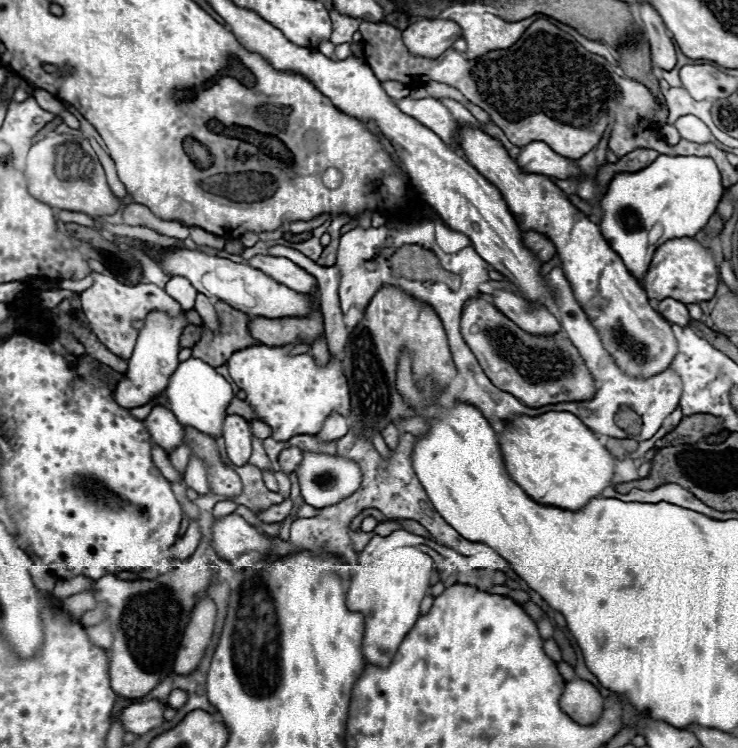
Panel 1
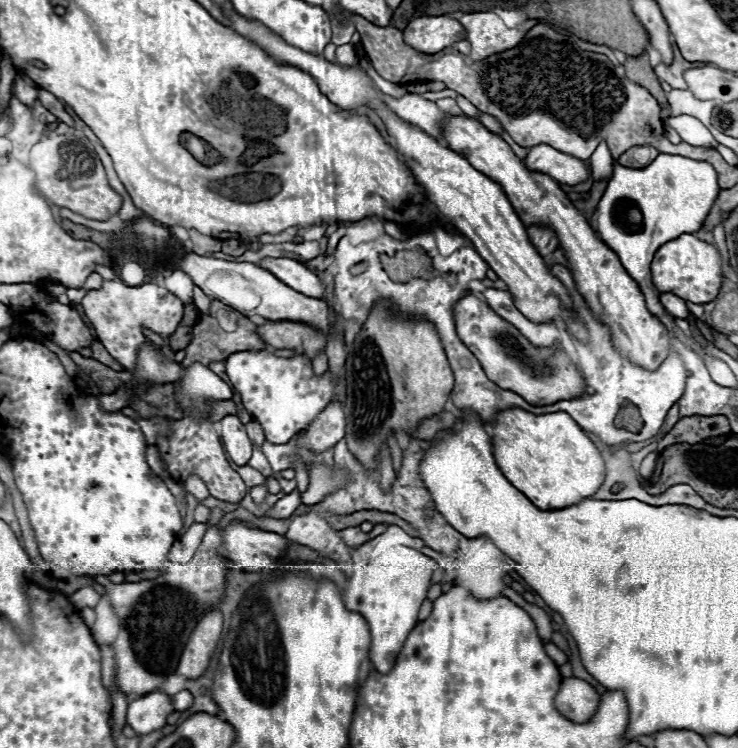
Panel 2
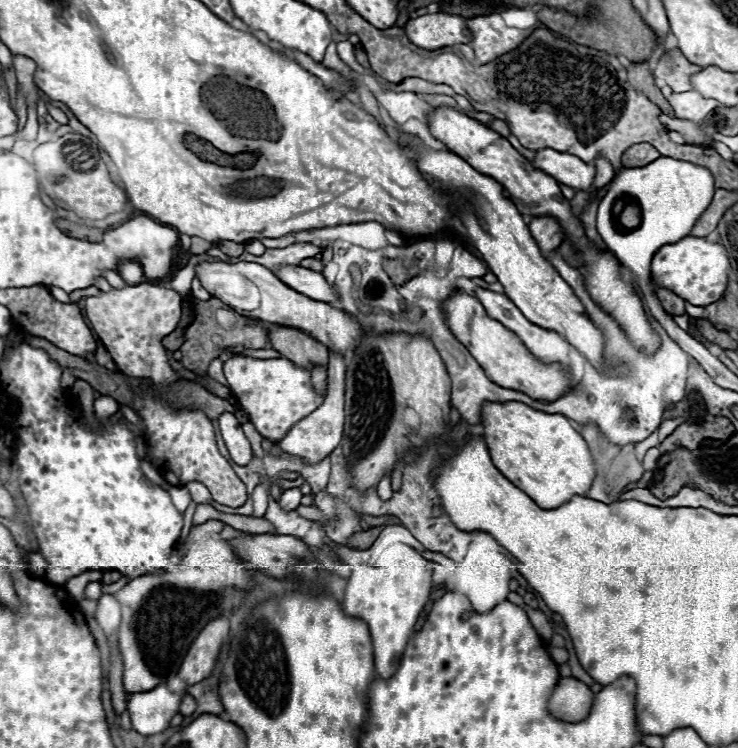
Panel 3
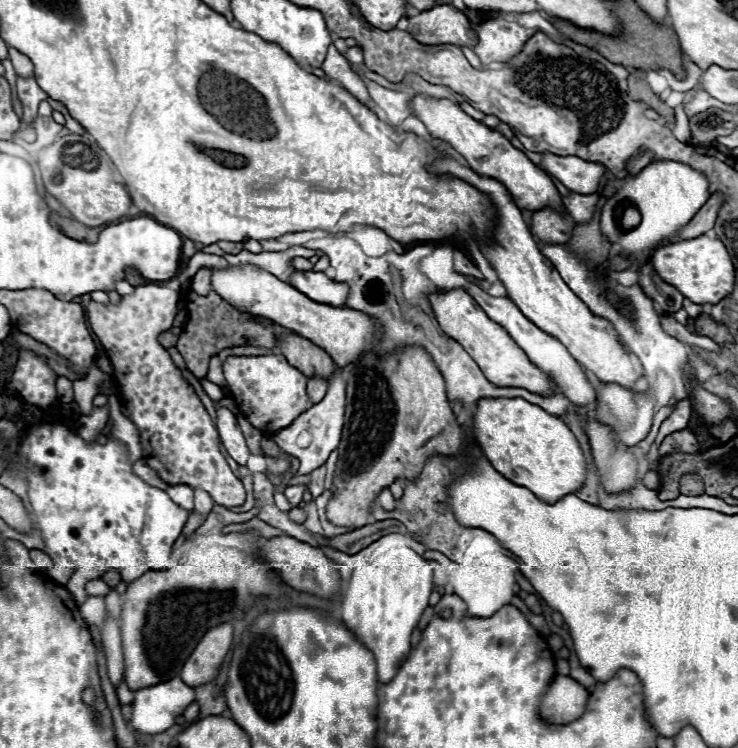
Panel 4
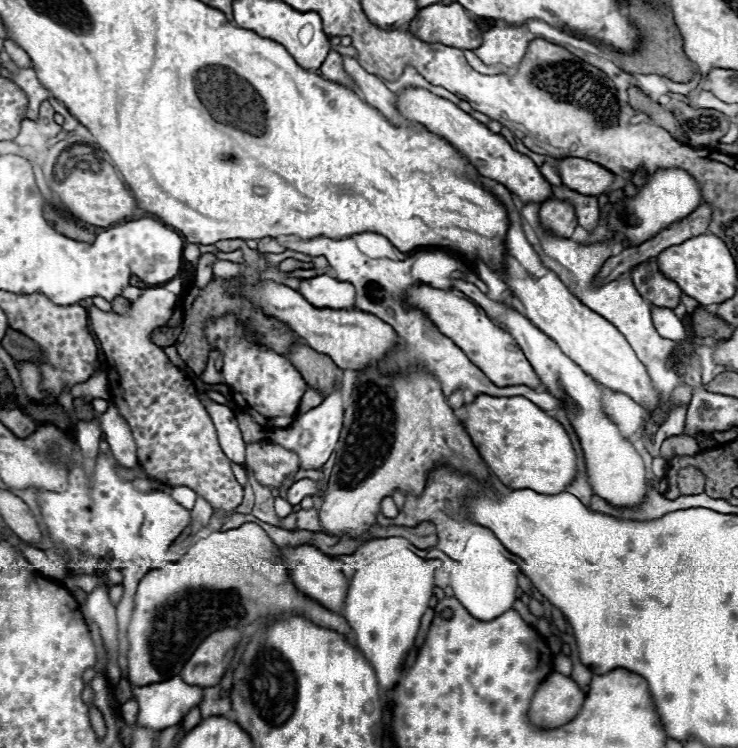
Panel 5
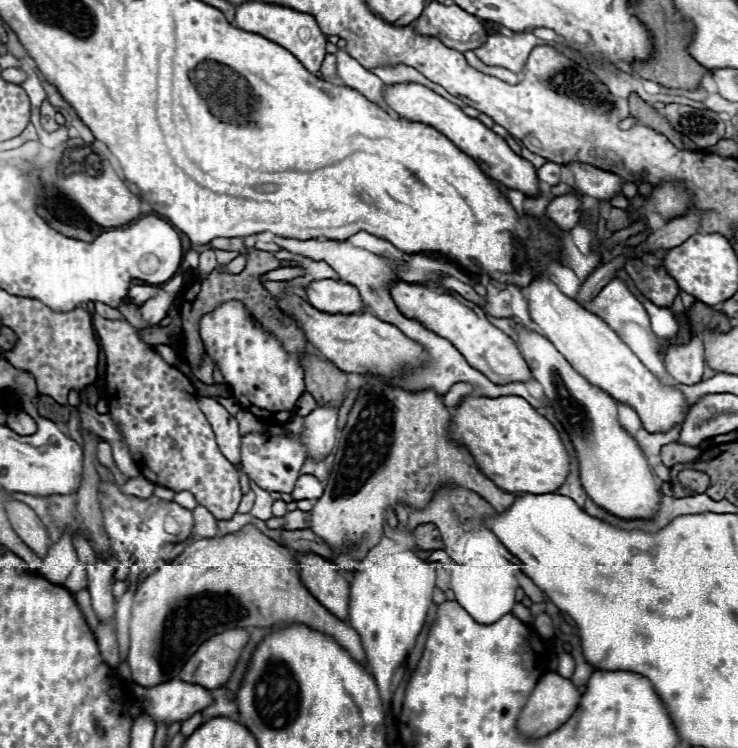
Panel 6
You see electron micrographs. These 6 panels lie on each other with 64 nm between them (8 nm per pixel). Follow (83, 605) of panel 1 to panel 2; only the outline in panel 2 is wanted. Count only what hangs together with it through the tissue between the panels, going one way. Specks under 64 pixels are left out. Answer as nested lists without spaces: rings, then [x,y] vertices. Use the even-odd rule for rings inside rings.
[[[86,586],[86,588],[82,588],[82,590],[78,590],[78,592],[74,592],[74,594],[70,596],[70,602],[72,602],[72,606],[74,606],[76,610],[94,608],[94,606],[98,604],[98,600],[100,600],[100,594],[98,594],[92,586]]]

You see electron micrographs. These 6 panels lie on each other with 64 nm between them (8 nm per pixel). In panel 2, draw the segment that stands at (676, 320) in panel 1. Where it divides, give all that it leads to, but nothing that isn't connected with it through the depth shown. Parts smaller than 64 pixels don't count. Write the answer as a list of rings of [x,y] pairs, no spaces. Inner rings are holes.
[[[664,292],[664,294],[660,294],[660,302],[662,302],[662,306],[666,308],[666,312],[672,314],[674,318],[688,318],[686,302],[684,302],[682,298],[678,298],[676,294]]]

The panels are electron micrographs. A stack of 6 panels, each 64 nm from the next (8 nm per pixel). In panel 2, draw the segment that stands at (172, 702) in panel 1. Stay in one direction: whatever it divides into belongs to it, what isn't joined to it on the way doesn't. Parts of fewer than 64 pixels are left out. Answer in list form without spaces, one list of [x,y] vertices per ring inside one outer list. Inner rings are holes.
[[[188,690],[174,694],[174,696],[172,696],[172,700],[174,700],[174,710],[178,710],[178,712],[188,710],[188,708],[192,706],[192,702],[194,702],[194,698],[192,698],[192,694],[190,694]]]

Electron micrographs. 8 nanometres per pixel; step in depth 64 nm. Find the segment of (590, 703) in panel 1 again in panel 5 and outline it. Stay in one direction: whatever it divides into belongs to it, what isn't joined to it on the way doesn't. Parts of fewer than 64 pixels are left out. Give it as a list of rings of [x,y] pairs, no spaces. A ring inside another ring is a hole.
[[[552,672],[544,678],[544,682],[538,686],[530,708],[528,708],[528,722],[536,728],[558,728],[570,722],[582,702],[584,692],[578,688],[578,684],[558,672]]]

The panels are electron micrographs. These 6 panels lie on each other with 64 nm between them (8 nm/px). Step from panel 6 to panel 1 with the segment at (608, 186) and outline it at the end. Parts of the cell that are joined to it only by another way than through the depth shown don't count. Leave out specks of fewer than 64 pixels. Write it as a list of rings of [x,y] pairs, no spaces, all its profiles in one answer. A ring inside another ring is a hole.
[[[530,142],[528,146],[524,146],[516,162],[524,172],[546,174],[546,176],[554,176],[560,180],[582,176],[580,168],[570,158],[556,154],[544,142]]]

